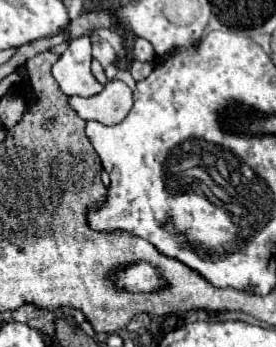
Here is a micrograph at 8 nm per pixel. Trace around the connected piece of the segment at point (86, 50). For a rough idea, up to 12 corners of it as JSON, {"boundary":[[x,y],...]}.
{"boundary":[[81,35],[53,65],[61,91],[99,93],[91,69],[91,41]]}

